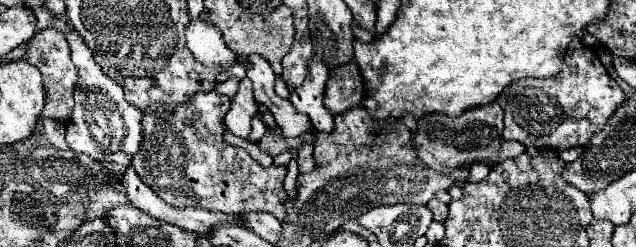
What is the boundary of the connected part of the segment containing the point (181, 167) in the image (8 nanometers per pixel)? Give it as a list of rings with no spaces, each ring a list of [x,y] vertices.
[[[215,89],[205,93],[199,91],[197,95],[193,95],[189,105],[185,103],[177,107],[177,111],[165,111],[165,107],[157,103],[153,111],[143,113],[141,125],[145,127],[145,143],[141,143],[141,151],[133,155],[133,169],[143,179],[143,183],[151,187],[169,205],[175,205],[175,207],[197,205],[209,211],[221,211],[229,215],[261,211],[270,213],[279,221],[283,221],[286,215],[283,203],[287,197],[287,191],[283,189],[283,179],[287,175],[287,167],[274,164],[263,167],[257,161],[253,161],[245,149],[225,143],[223,117],[227,115],[229,107],[231,107],[229,97],[219,95]]]

